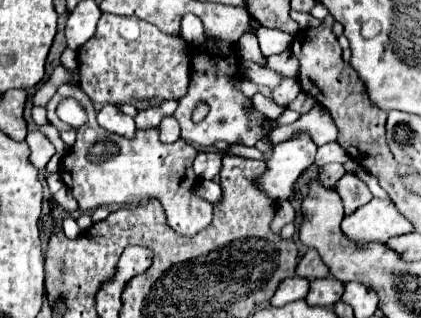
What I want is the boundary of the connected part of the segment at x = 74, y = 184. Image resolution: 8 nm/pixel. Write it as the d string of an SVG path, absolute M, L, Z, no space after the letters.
M76 83L62 85L52 97L52 101L46 105L48 121L56 129L70 129L70 125L60 121L56 115L58 103L66 97L74 97L88 115L86 125L76 129L76 143L70 149L68 157L64 157L60 169L64 185L70 189L72 197L78 201L82 211L94 211L100 205L124 205L130 201L138 203L156 197L164 207L168 225L178 235L192 237L210 225L214 217L214 207L196 193L196 183L200 183L200 179L194 173L192 163L200 151L194 145L186 141L174 141L166 145L160 141L158 129L138 129L132 141L116 133L108 133L96 123L92 101Z

